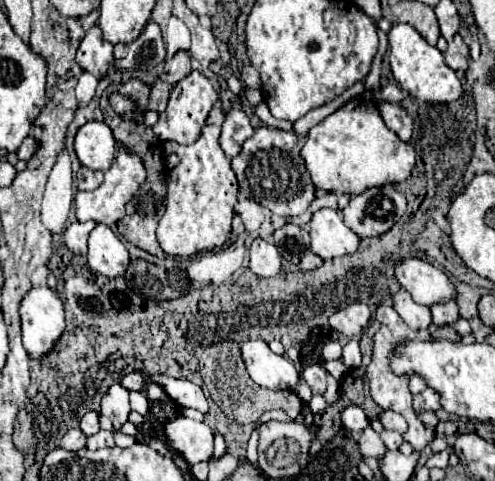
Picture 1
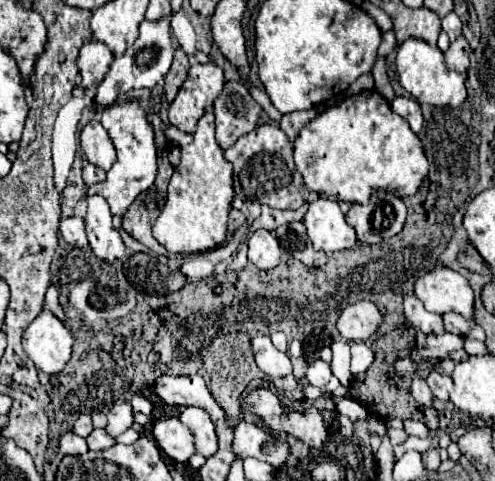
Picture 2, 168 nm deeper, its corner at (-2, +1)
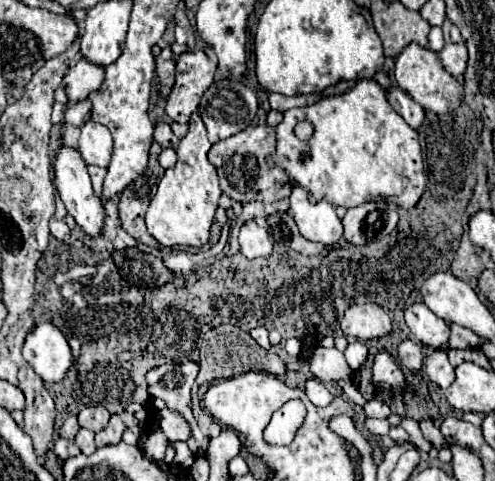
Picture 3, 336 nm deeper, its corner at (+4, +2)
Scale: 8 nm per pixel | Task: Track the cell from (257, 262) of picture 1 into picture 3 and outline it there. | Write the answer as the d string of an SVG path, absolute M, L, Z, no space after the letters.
M248 221L240 229L240 251L248 259L268 257L272 253L272 237L268 229L260 227L256 221Z

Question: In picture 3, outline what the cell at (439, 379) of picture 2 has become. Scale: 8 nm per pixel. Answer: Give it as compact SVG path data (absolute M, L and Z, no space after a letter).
M430 349L426 361L426 375L432 383L436 383L440 389L448 389L454 381L454 367L448 363L448 357L440 349Z

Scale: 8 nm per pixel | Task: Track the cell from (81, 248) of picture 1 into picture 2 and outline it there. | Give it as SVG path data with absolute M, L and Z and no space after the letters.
M62 218L60 220L60 234L62 238L78 248L86 248L88 246L88 238L86 238L86 230L84 230L84 220L82 218Z

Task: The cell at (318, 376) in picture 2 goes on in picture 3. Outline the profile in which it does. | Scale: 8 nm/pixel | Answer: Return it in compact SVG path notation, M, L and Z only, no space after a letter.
M316 347L310 359L310 373L320 381L340 381L352 377L352 371L348 369L344 355L336 347Z

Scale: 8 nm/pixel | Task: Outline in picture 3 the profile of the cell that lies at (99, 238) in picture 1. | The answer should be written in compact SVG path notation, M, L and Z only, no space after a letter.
M62 145L62 149L58 151L58 157L56 157L56 189L58 189L58 195L62 199L62 203L66 205L68 213L74 217L76 225L82 229L84 235L88 237L100 237L104 233L104 205L102 205L102 199L96 197L94 189L92 189L92 183L90 183L90 175L86 171L86 163L82 161L80 153L74 151L74 149L68 149L66 145Z

